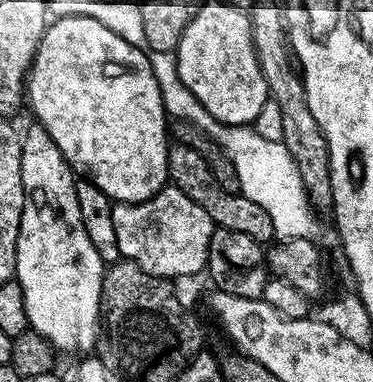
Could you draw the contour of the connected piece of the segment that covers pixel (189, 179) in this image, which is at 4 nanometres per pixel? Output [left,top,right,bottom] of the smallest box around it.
[168,141,276,244]

